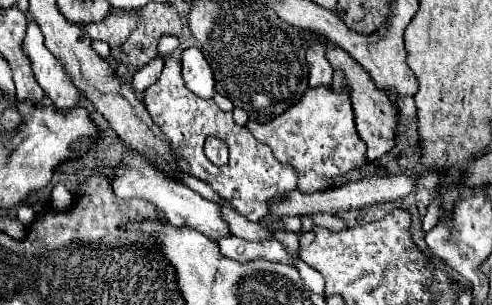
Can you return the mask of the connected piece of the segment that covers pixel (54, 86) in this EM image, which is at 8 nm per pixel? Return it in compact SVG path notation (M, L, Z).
M32 21L26 29L26 37L22 41L22 51L28 55L32 63L32 71L36 81L44 89L44 93L52 99L52 103L66 111L80 105L84 93L74 85L72 77L66 73L64 65L46 49L40 27Z

